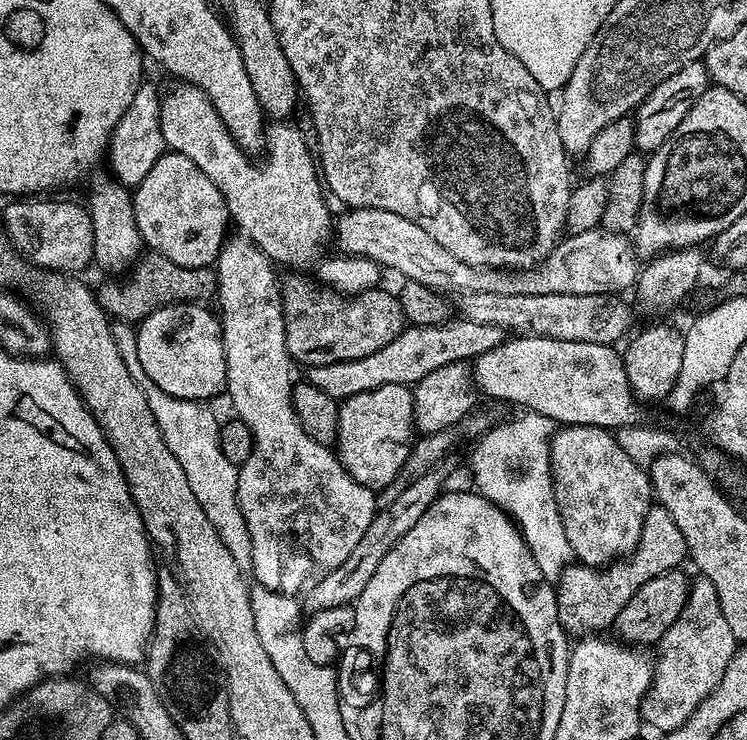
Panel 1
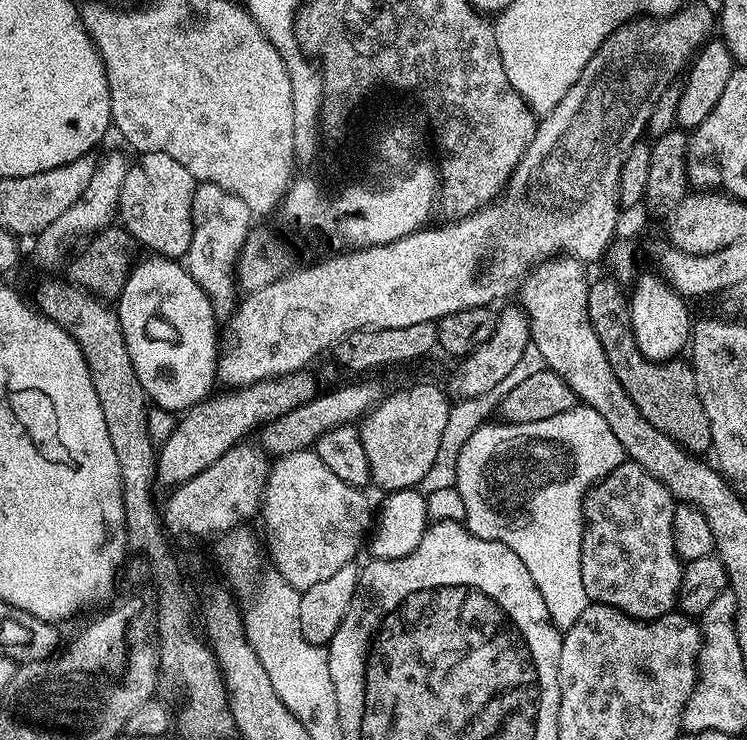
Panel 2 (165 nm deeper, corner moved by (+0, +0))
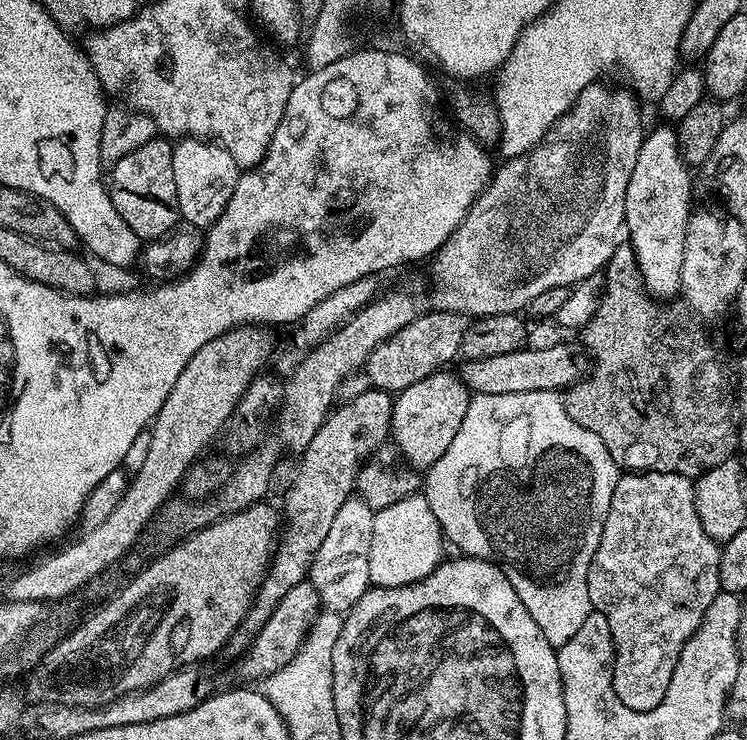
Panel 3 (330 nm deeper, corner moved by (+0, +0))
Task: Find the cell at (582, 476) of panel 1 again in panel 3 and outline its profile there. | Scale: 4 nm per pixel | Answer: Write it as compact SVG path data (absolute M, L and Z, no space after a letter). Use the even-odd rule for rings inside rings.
M634 472L621 475L619 482L614 486L614 494L610 498L610 510L606 514L606 522L602 526L602 538L598 550L592 559L592 565L588 571L588 593L590 602L595 611L606 614L606 622L610 622L610 634L612 645L616 651L616 657L612 663L612 685L614 694L622 702L622 706L630 706L630 710L645 712L654 710L662 698L666 698L666 690L670 686L670 678L674 674L674 666L678 666L678 658L686 646L686 642L698 630L706 610L710 610L710 602L722 591L720 586L720 565L721 545L702 530L702 522L698 522L698 510L694 506L693 481L687 476L679 476L676 472Z

